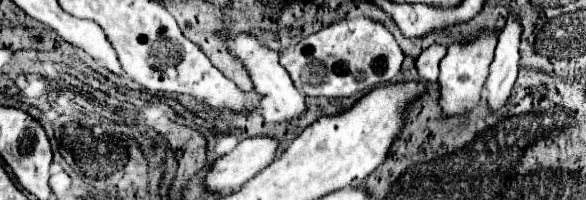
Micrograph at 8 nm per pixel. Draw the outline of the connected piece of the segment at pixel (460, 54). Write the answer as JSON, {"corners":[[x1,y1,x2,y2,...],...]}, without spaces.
{"corners":[[483,32,475,42,469,44,453,44,449,46,445,58,441,60,441,72,439,72,439,106,443,112,443,118,465,114,467,110,477,108,481,100,481,88,485,84,485,78,489,74,489,64,493,60,493,50,497,44,495,32]]}

